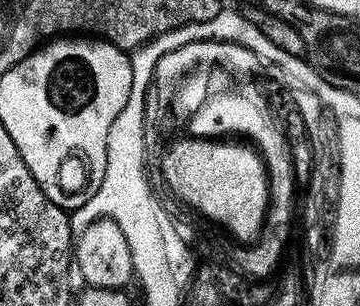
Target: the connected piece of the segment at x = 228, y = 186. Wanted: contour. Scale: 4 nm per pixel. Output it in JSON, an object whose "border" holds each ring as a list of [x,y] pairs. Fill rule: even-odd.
{"border":[[[235,136],[235,140],[215,140],[211,137],[200,137],[201,154],[181,154],[175,162],[175,186],[181,190],[189,190],[189,202],[193,205],[194,215],[202,214],[214,227],[235,232],[245,228],[245,225],[253,226],[253,231],[247,228],[241,230],[242,243],[265,240],[259,228],[269,218],[269,204],[275,204],[273,189],[269,186],[269,177],[273,174],[271,166],[265,166],[260,153],[241,143],[243,136]]]}

